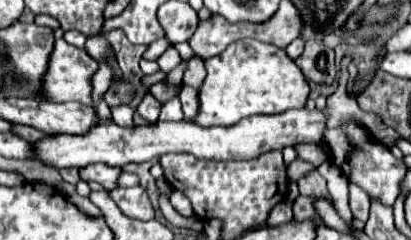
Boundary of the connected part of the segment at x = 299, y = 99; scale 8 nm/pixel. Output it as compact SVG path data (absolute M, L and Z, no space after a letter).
M253 38L229 44L219 56L207 58L205 68L207 78L199 90L201 106L195 120L205 128L233 126L253 114L281 114L291 108L305 108L311 92L303 72L283 48Z

